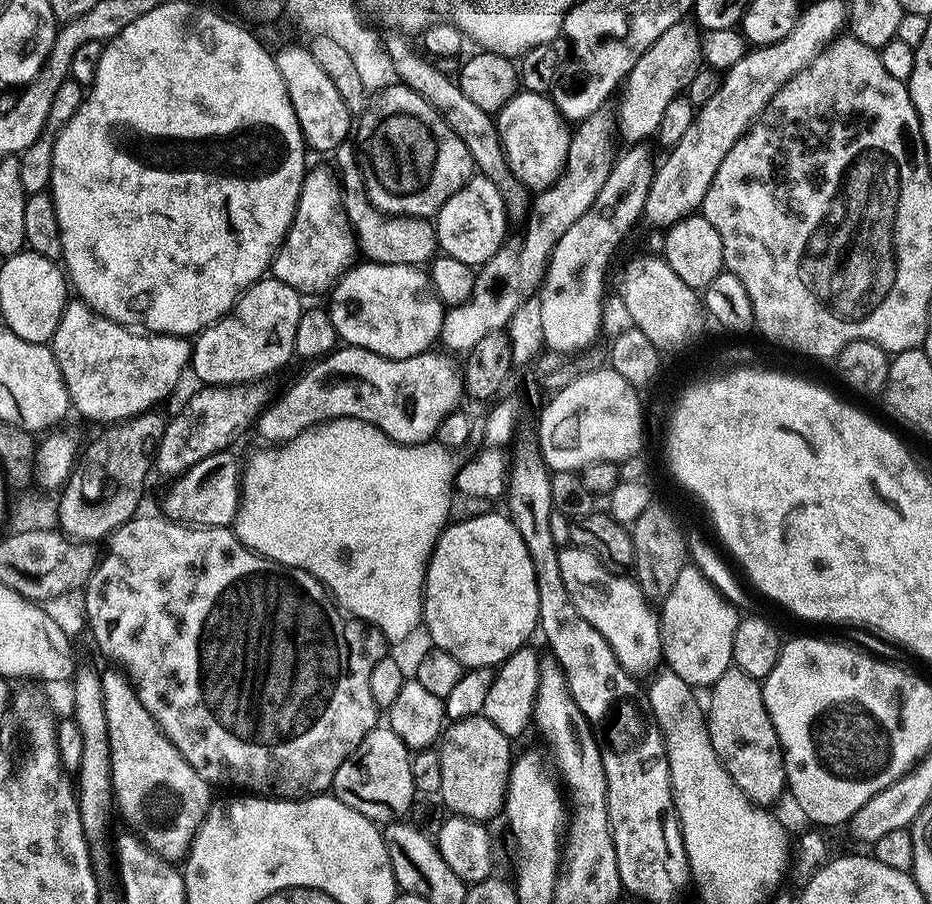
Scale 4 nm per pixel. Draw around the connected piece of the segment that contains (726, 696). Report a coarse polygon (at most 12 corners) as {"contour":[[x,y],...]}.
{"contour":[[761,681],[710,685],[712,749],[753,804],[786,792]]}

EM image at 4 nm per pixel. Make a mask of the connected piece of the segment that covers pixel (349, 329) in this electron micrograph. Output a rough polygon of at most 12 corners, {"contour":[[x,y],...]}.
{"contour":[[363,263],[331,289],[345,345],[429,351],[446,311],[429,273]]}

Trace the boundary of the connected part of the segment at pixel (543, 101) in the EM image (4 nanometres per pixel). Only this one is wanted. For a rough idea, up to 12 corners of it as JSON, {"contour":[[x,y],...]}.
{"contour":[[517,91],[495,117],[510,170],[551,187],[570,128],[543,92]]}

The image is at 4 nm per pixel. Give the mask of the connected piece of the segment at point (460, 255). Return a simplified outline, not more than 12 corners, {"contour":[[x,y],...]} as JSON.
{"contour":[[476,174],[434,217],[443,255],[483,266],[510,221]]}

